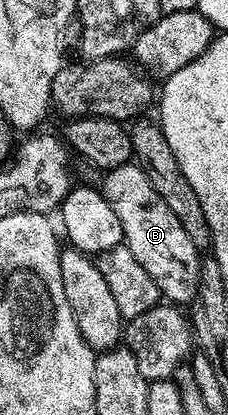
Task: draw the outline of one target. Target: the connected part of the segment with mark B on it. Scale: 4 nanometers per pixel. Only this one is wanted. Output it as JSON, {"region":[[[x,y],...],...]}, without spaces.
{"region":[[[129,162],[120,168],[111,169],[107,176],[108,181],[104,184],[104,190],[102,189],[103,200],[108,204],[110,210],[117,215],[118,222],[122,224],[124,244],[130,250],[130,254],[134,254],[134,258],[140,263],[141,273],[151,283],[158,286],[160,295],[165,301],[176,306],[191,305],[198,291],[196,282],[200,278],[201,253],[194,246],[190,234],[186,234],[186,230],[182,230],[182,224],[178,222],[178,218],[174,218],[174,214],[170,214],[170,208],[162,202],[154,190],[154,186],[150,186],[148,176],[143,168]]]}

